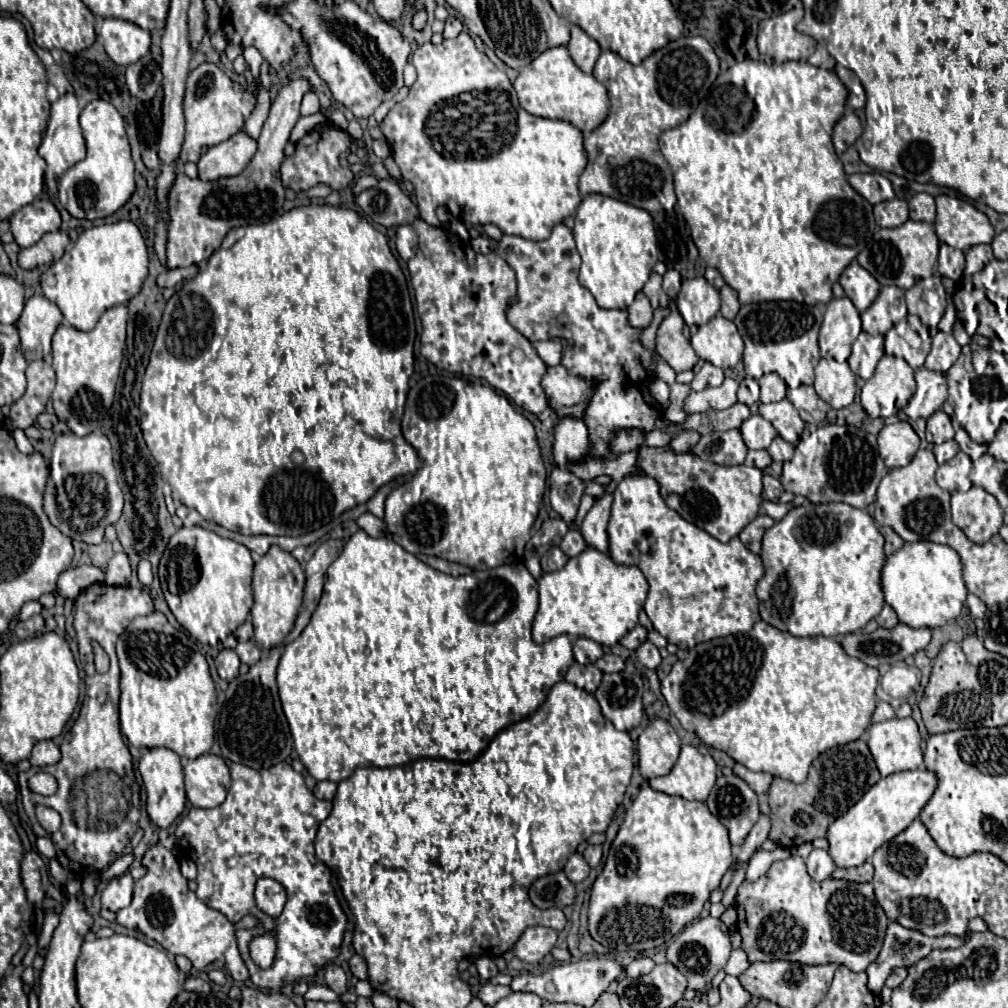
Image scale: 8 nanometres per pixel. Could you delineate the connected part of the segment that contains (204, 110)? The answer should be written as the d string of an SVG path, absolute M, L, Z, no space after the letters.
M202 63L188 75L186 83L186 95L184 95L184 115L186 115L186 137L182 145L180 159L186 161L198 161L200 149L204 145L214 147L232 135L236 135L244 121L250 117L252 109L256 107L256 95L242 87L240 83L232 81L218 65L214 63Z

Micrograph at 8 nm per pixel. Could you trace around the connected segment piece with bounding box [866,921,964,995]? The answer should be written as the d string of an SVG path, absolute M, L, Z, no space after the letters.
M890 921L888 925L888 931L886 931L886 939L884 939L884 945L882 945L882 951L878 955L878 959L874 963L868 965L866 973L868 973L868 989L878 995L884 987L884 981L888 979L888 975L898 969L898 967L912 967L916 965L920 959L924 959L930 951L934 949L954 949L954 947L960 947L964 941L962 937L954 937L954 935L944 935L944 937L926 937L922 935L920 931L914 931L914 929L906 929L902 927L898 921Z

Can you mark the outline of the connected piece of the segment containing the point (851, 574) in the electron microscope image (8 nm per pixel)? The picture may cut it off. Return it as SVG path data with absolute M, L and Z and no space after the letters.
M846 503L794 507L764 533L760 557L766 569L756 587L760 617L780 631L790 631L796 637L842 637L860 631L884 605L880 587L880 571L886 559L884 537L874 525L874 519L862 509Z

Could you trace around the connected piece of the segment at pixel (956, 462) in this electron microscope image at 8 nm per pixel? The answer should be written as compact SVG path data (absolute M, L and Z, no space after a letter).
M960 451L960 455L956 455L956 459L950 459L948 463L942 463L936 471L936 483L942 489L952 491L968 491L972 487L968 473L972 469L972 460L968 455L964 455Z

